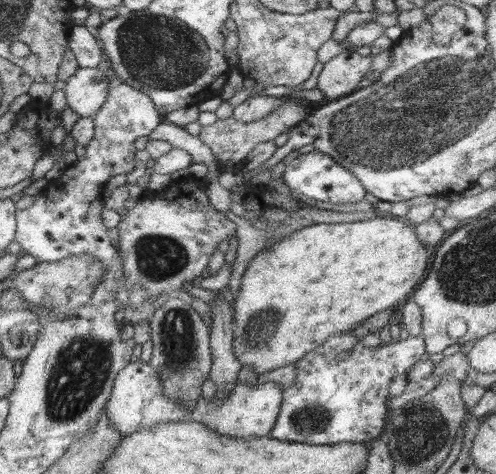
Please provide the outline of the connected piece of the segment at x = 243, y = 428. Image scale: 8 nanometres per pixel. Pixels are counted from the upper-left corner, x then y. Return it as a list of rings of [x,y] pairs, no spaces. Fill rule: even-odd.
[[[272,382],[256,384],[256,386],[236,385],[236,388],[217,407],[212,406],[210,400],[204,400],[201,396],[191,415],[196,422],[205,424],[214,433],[224,437],[228,436],[232,439],[269,437],[279,415],[282,391]]]

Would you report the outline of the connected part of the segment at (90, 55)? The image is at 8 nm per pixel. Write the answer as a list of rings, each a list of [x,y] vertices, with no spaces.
[[[74,24],[69,34],[69,48],[74,52],[79,66],[82,68],[98,67],[104,59],[101,42],[92,31],[84,24]]]

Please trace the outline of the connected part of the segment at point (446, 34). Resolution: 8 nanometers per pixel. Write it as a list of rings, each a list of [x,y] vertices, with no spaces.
[[[441,6],[432,16],[429,16],[431,23],[431,37],[435,44],[447,45],[455,32],[458,32],[467,21],[465,12],[457,6]]]

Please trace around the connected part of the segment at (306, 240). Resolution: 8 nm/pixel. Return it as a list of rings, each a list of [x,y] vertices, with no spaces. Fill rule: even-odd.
[[[376,213],[372,218],[365,217],[362,221],[358,222],[338,224],[320,223],[310,225],[306,228],[299,228],[296,232],[291,232],[289,235],[281,238],[281,241],[272,243],[265,251],[260,251],[257,255],[254,255],[248,263],[248,267],[241,279],[240,289],[238,290],[238,294],[236,294],[236,300],[234,300],[232,349],[234,349],[238,361],[243,366],[251,367],[256,375],[265,374],[278,368],[295,364],[298,360],[304,358],[306,354],[309,354],[312,350],[318,348],[318,346],[322,346],[328,338],[340,333],[354,331],[366,319],[376,314],[376,312],[382,312],[386,308],[392,308],[398,302],[404,302],[406,298],[411,297],[410,294],[414,292],[414,288],[424,278],[426,268],[428,268],[428,262],[426,260],[430,256],[433,256],[436,251],[434,246],[433,248],[427,248],[427,246],[420,244],[420,242],[421,240],[417,237],[414,224],[389,214],[382,215]]]

